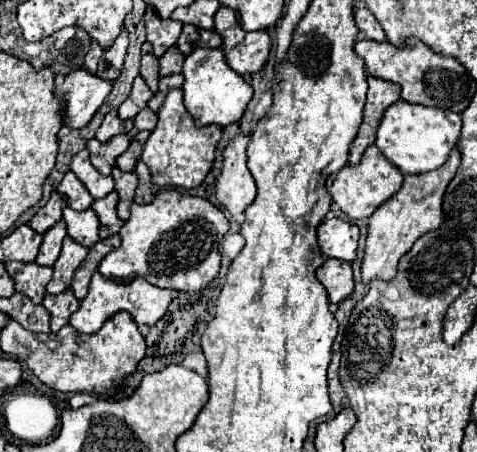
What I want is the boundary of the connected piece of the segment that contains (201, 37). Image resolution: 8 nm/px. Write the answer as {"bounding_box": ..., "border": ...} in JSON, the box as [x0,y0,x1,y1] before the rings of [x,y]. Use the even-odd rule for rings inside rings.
{"bounding_box":[177,25,211,55],"border":[[[183,25],[183,33],[177,41],[177,47],[181,49],[183,55],[189,55],[199,47],[207,47],[209,39],[211,39],[211,31],[195,27],[195,25]]]}

